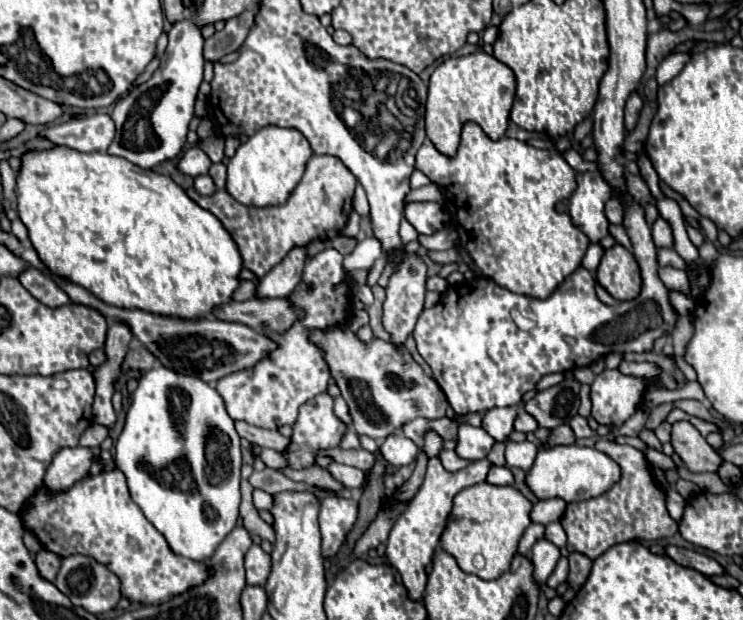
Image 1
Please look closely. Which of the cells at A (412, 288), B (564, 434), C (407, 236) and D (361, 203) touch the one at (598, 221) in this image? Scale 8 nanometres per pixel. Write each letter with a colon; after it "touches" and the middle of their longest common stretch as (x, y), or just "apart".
A: apart
B: apart
C: apart
D: apart

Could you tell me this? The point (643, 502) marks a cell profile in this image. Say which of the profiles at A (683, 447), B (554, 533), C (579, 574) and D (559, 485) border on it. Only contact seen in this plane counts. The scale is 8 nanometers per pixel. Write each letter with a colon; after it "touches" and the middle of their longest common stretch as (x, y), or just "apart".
A: apart
B: touches (565, 532)
C: touches (583, 554)
D: touches (608, 489)

